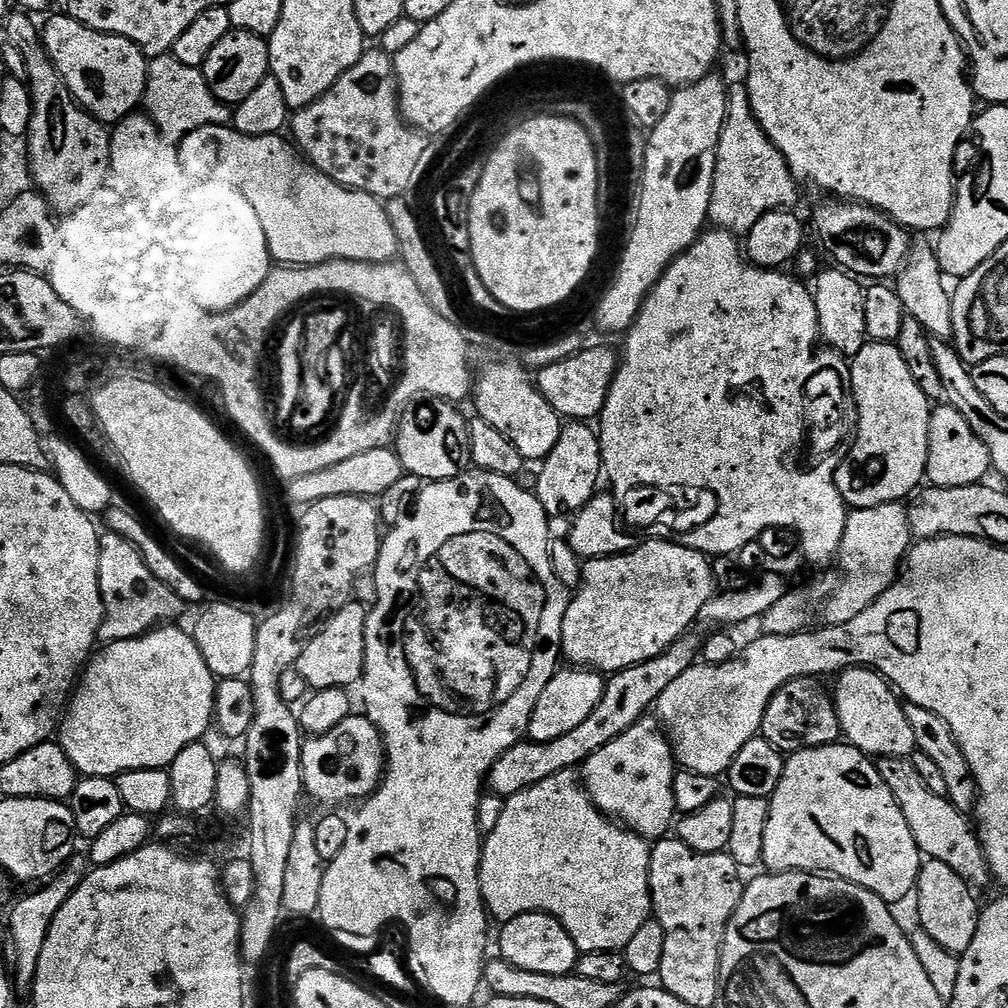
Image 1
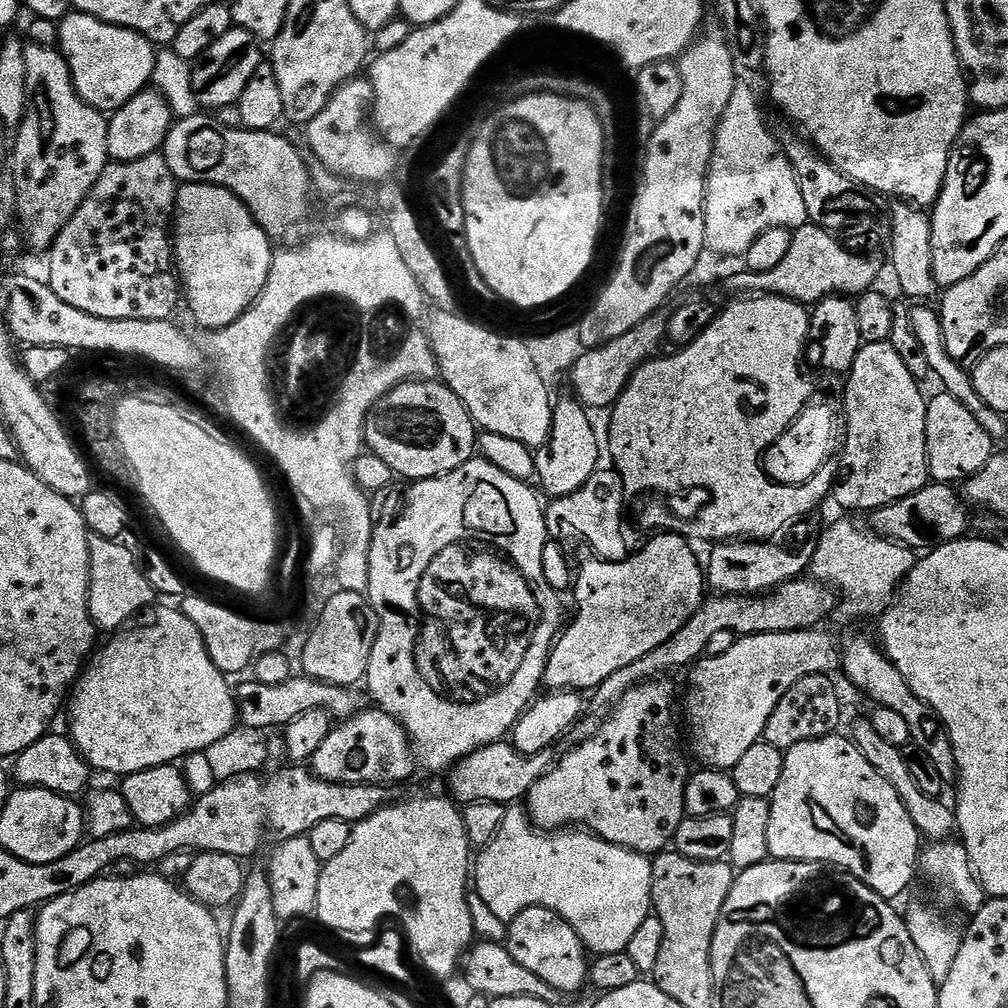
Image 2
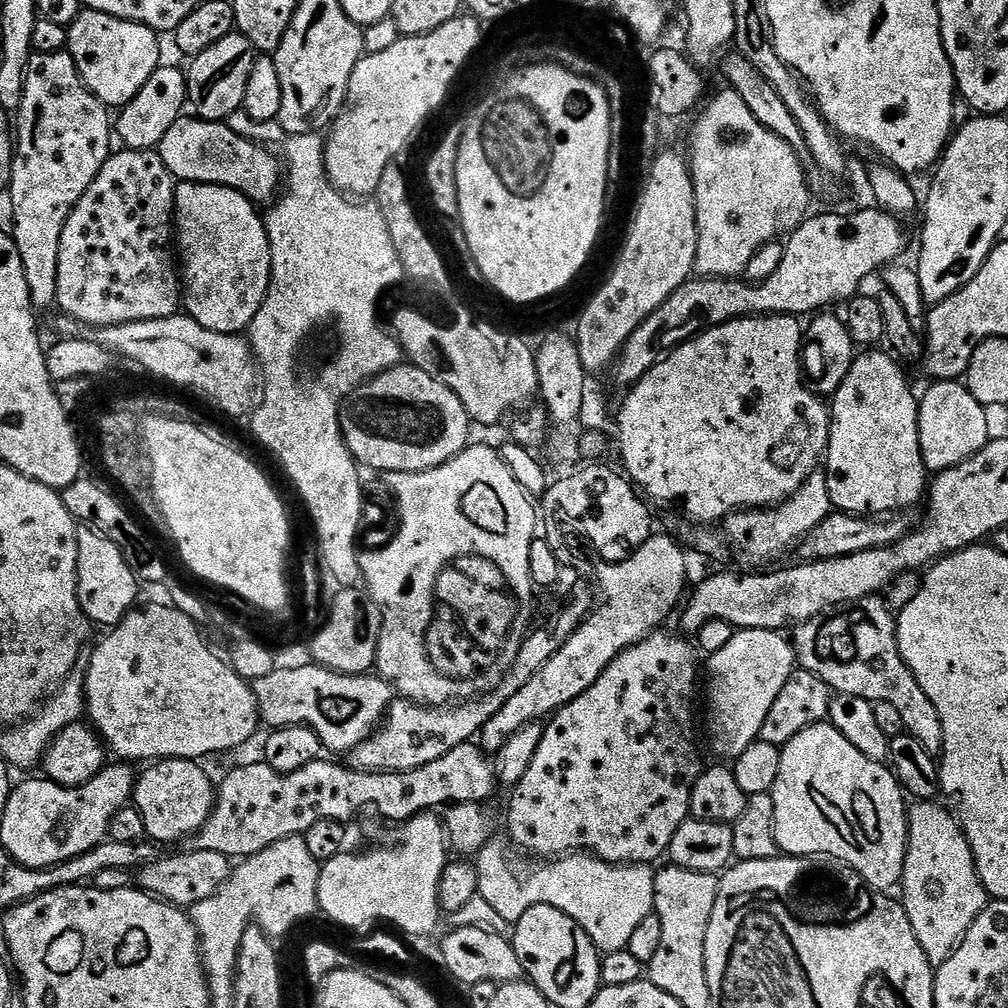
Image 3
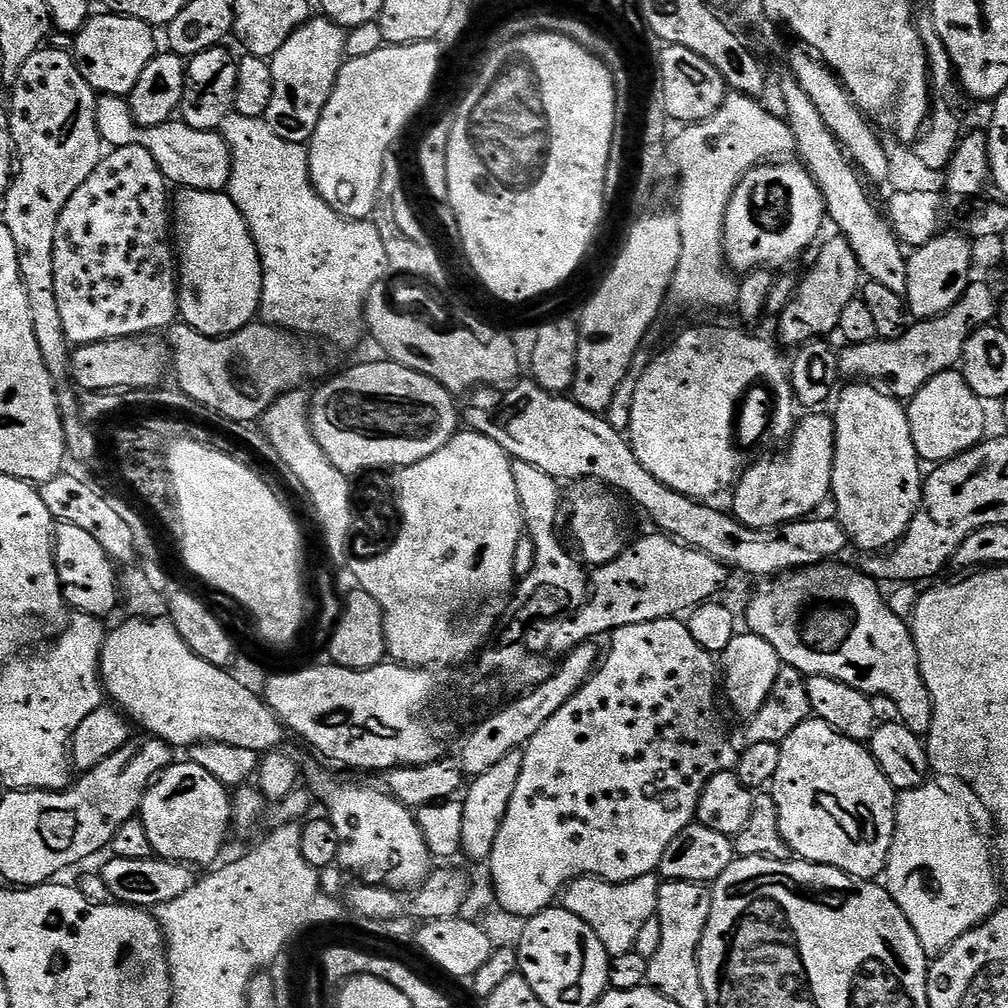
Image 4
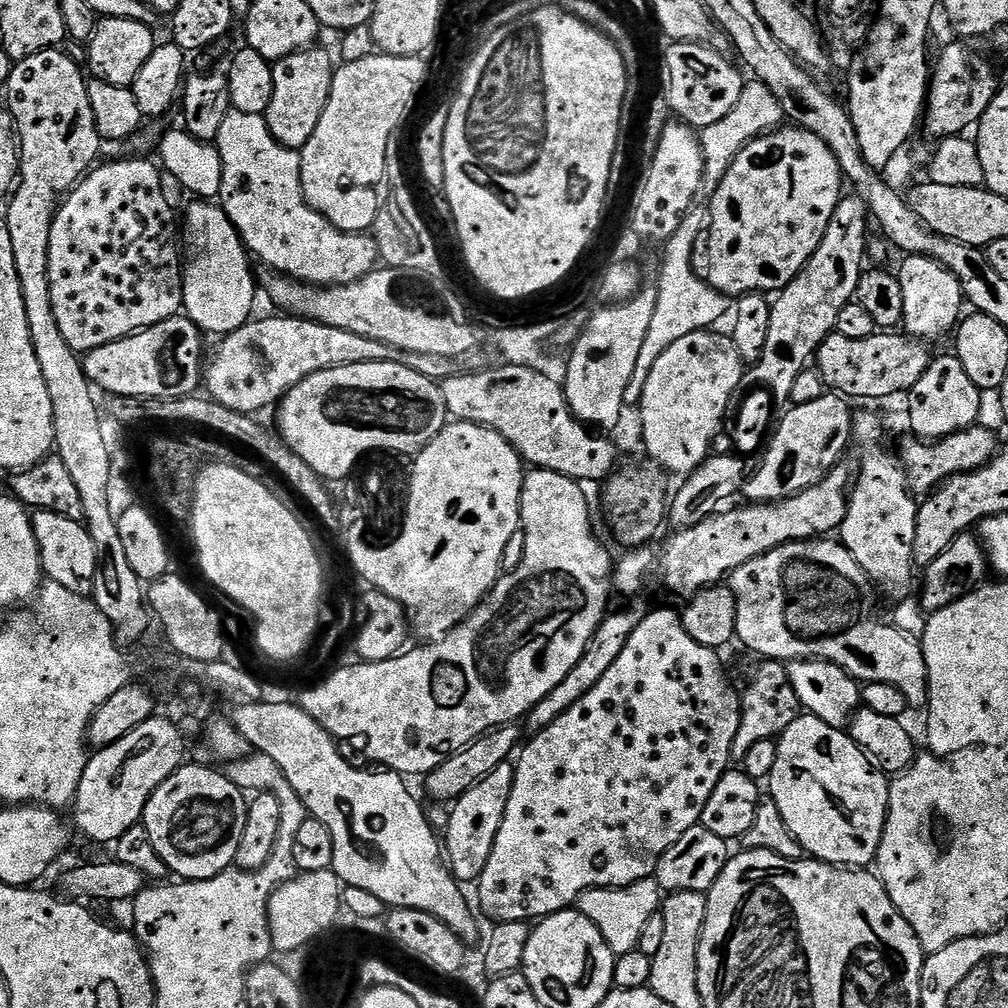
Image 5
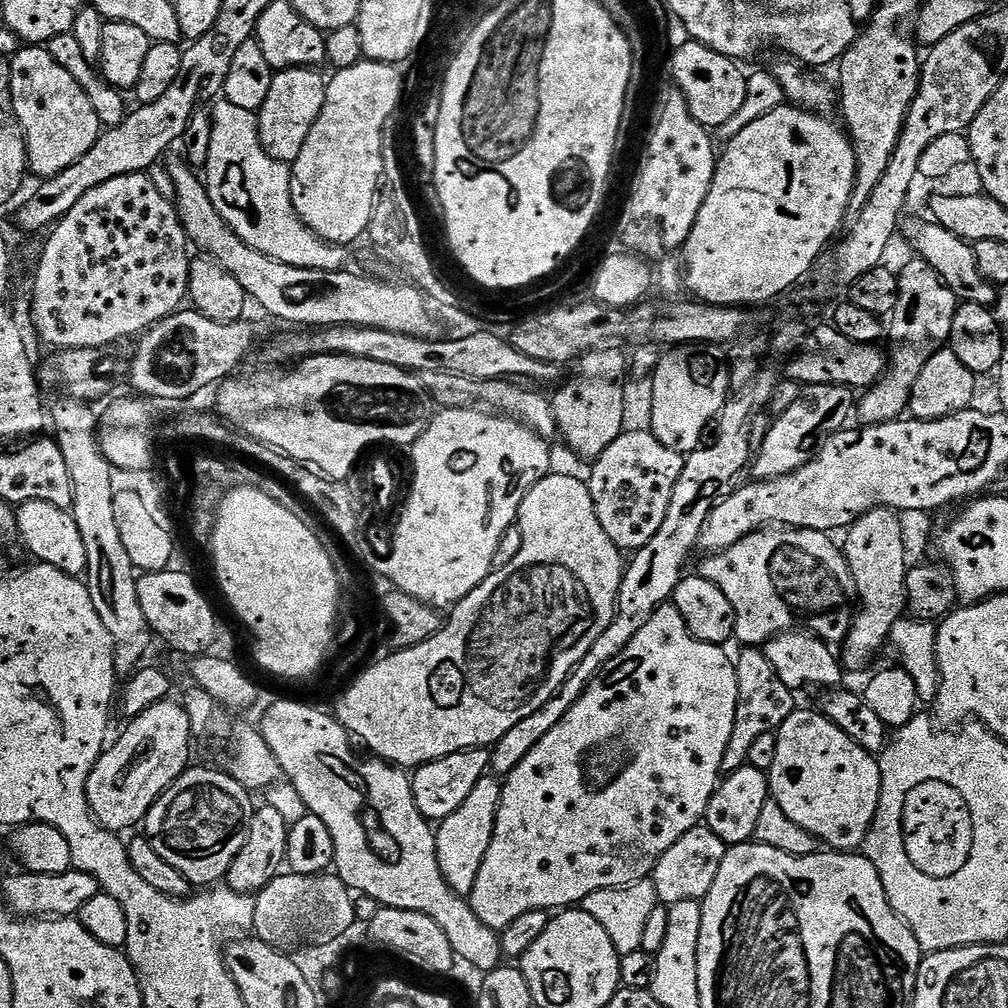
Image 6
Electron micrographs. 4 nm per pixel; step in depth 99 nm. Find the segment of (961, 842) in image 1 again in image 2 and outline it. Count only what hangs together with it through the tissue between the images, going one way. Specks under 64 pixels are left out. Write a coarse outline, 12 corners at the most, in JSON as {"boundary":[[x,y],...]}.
{"boundary":[[866,718],[850,738],[898,790],[921,837],[947,841],[956,813],[914,782],[903,751]]}

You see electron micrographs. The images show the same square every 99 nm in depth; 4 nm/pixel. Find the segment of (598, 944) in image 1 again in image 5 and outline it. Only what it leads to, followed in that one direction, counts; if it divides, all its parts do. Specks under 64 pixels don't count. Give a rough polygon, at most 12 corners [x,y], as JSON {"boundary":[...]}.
{"boundary":[[655,878],[591,888],[574,908],[618,957],[639,949],[659,912]]}

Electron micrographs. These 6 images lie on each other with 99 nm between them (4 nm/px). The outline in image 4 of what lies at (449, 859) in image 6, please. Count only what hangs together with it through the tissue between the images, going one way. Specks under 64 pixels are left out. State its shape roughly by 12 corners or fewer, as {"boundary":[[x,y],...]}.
{"boundary":[[523,751],[506,754],[462,796],[460,851],[487,861],[508,813]]}

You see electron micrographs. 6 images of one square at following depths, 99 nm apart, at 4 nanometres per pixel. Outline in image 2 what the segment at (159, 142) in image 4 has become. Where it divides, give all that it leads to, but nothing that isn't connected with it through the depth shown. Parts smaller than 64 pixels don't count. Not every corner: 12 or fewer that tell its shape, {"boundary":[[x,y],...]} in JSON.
{"boundary":[[177,119],[162,154],[241,200],[273,242],[312,212],[309,161],[279,131]]}

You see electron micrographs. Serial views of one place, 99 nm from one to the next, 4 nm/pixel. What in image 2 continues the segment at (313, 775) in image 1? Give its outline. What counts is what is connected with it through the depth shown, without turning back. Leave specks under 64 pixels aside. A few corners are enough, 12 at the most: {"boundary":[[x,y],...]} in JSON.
{"boundary":[[381,708],[341,719],[314,750],[326,782],[408,780],[408,732]]}

